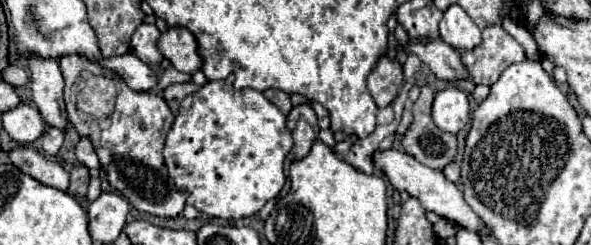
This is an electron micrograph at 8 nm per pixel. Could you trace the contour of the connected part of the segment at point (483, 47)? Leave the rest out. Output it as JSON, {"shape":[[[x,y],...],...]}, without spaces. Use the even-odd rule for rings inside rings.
{"shape":[[[491,25],[482,30],[482,44],[470,52],[460,50],[460,58],[470,70],[474,84],[492,86],[504,68],[526,60],[526,55],[500,25]]]}

